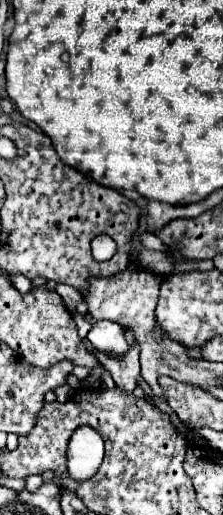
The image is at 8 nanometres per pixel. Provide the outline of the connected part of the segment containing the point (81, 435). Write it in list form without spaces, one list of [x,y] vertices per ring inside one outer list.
[[[90,426],[78,428],[68,442],[68,474],[82,482],[96,474],[104,456],[104,442]]]

